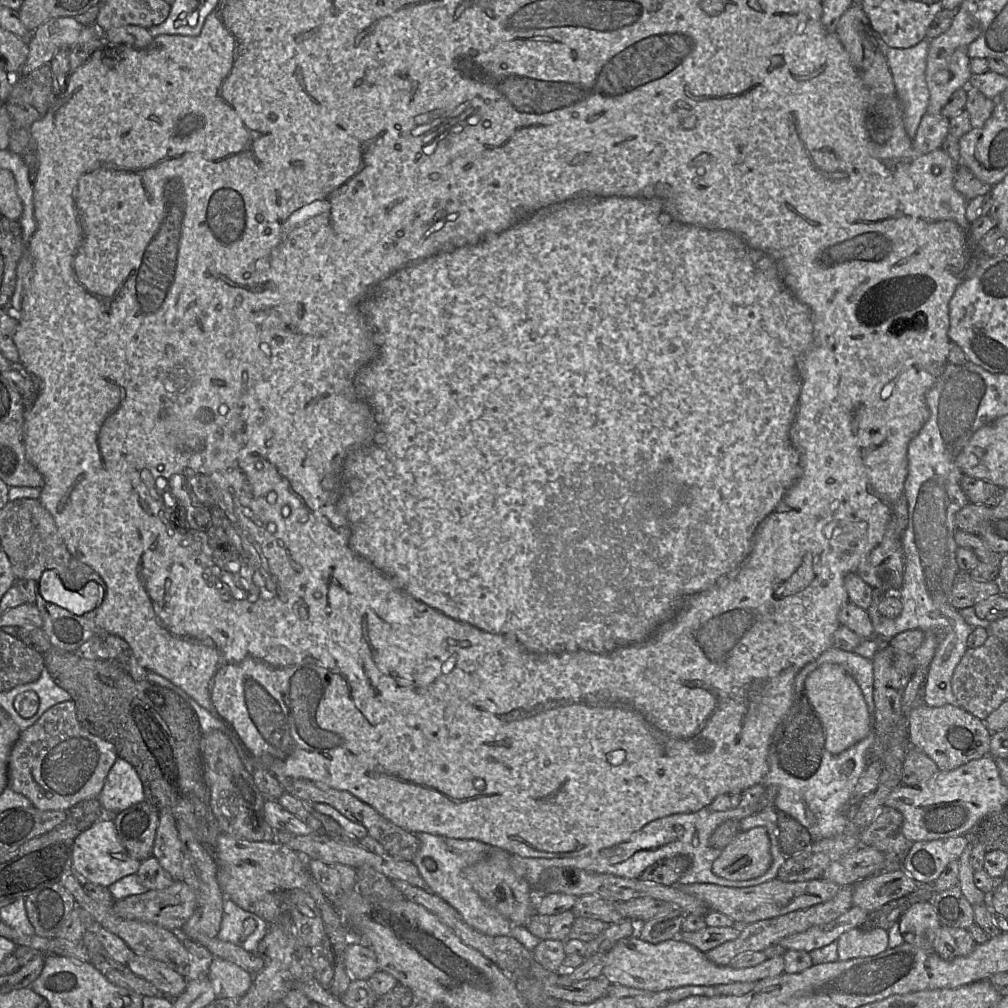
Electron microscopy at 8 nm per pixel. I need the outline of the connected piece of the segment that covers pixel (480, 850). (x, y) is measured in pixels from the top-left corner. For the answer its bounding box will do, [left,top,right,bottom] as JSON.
[412,833,541,952]

